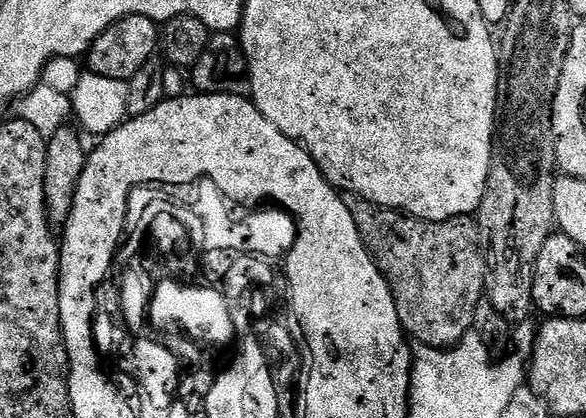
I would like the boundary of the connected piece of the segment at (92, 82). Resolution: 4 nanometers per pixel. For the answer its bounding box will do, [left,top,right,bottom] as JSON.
[17,72,128,136]

